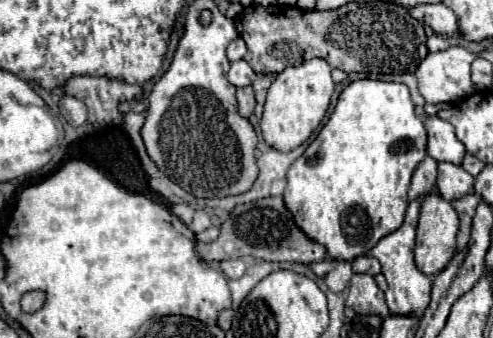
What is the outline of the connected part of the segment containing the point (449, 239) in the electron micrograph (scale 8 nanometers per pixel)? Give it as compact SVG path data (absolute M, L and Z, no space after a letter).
M430 193L422 199L422 207L420 207L420 221L418 221L418 231L416 231L416 267L432 277L438 275L448 261L454 257L456 253L456 233L458 233L458 213L454 211L454 207L442 199L436 193Z

